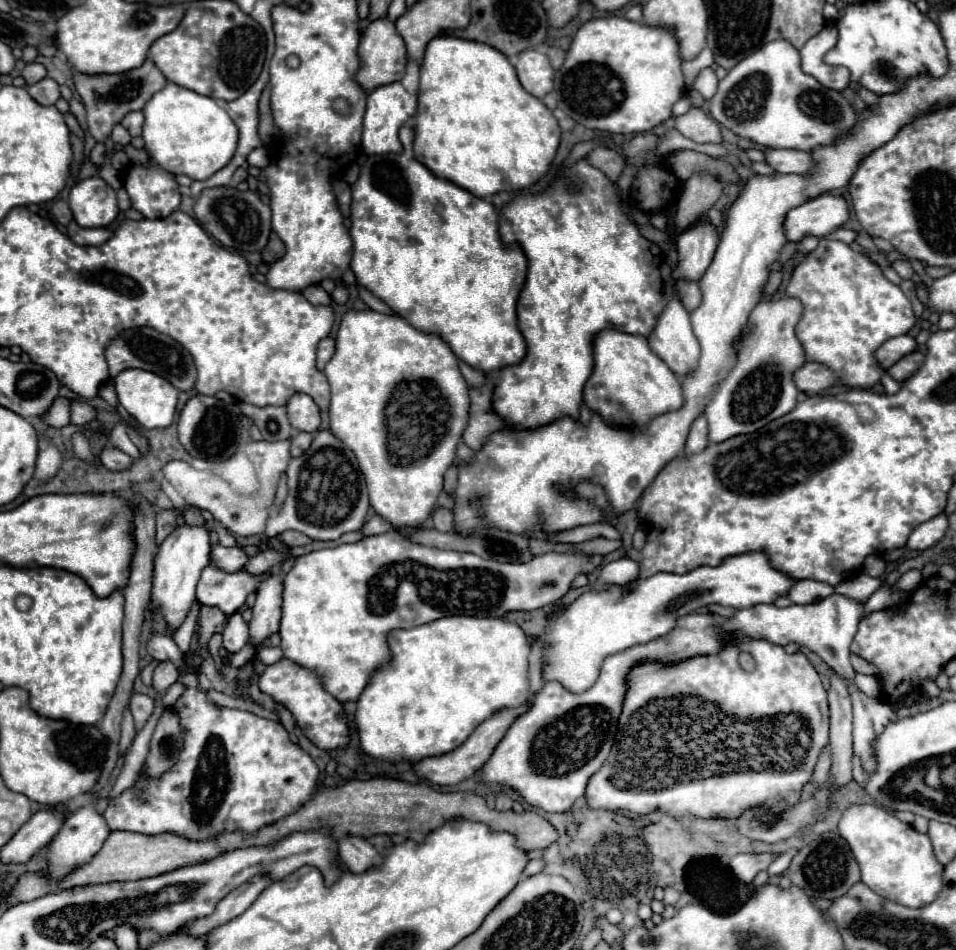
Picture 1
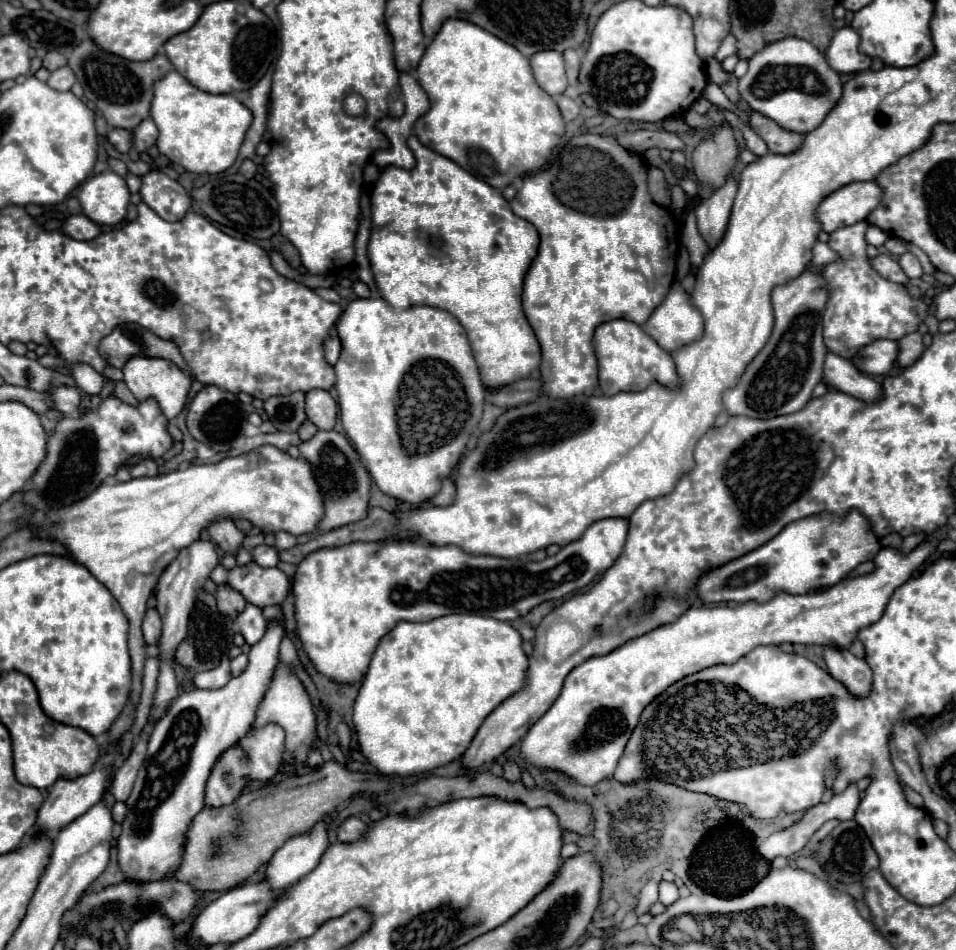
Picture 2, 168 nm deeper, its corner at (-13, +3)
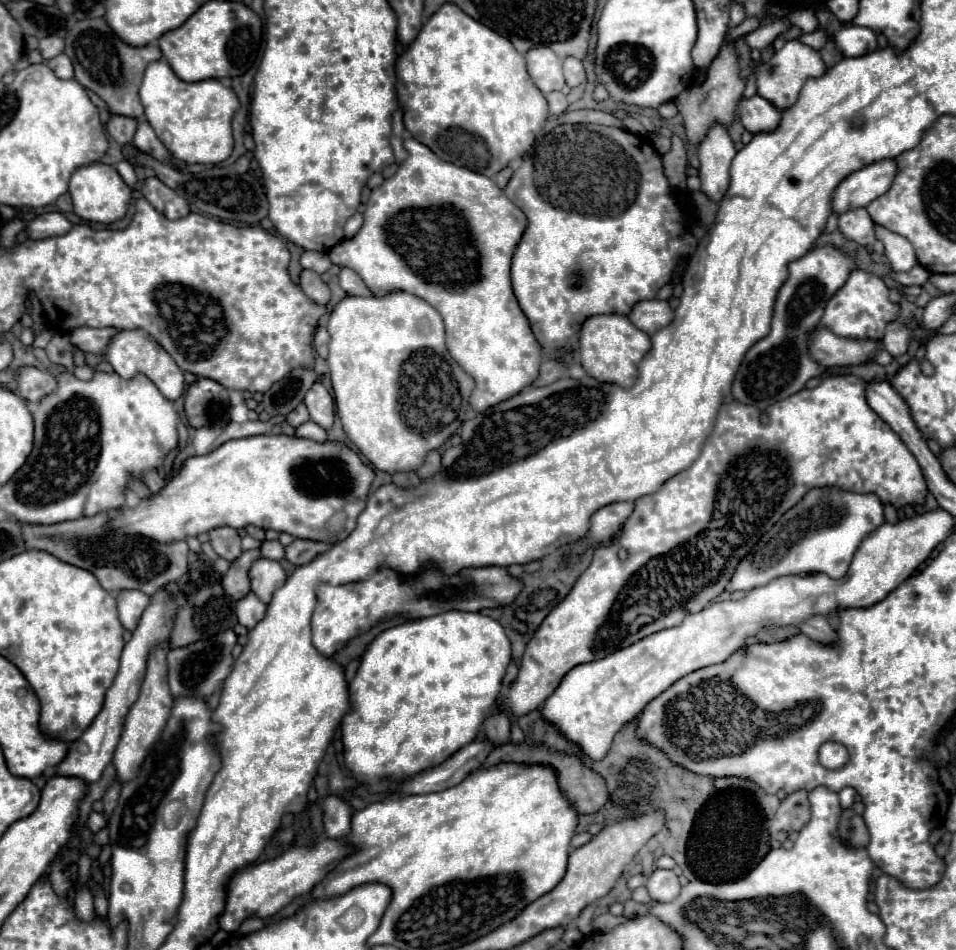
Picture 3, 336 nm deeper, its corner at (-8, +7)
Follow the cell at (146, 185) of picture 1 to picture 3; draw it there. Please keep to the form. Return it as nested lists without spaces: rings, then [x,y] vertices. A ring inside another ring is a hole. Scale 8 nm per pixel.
[[[147,178],[141,192],[151,202],[151,206],[155,206],[155,210],[159,214],[167,216],[169,220],[177,220],[177,218],[183,218],[189,214],[187,200],[181,198],[175,190],[167,188],[157,178]]]

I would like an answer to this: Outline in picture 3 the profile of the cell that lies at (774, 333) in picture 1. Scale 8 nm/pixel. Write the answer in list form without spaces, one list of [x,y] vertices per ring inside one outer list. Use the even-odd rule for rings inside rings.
[[[833,244],[817,246],[809,250],[801,260],[793,260],[789,264],[789,278],[777,294],[771,332],[749,348],[735,376],[735,400],[765,410],[769,406],[769,398],[771,404],[789,398],[791,394],[799,392],[809,378],[823,374],[823,368],[817,362],[811,362],[811,356],[807,354],[807,334],[819,324],[823,306],[847,282],[853,268],[855,260]]]

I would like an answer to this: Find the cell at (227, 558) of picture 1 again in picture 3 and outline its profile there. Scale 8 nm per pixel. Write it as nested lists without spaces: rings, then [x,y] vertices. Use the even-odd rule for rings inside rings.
[[[265,540],[261,544],[261,556],[271,558],[271,560],[281,560],[285,556],[285,548],[279,540]]]

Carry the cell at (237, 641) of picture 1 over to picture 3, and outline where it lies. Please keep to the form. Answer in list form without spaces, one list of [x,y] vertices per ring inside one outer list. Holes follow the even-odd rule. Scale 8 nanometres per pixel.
[[[249,592],[245,598],[237,602],[237,620],[239,624],[251,630],[257,622],[263,620],[265,610],[267,610],[267,604],[263,604],[253,592]]]

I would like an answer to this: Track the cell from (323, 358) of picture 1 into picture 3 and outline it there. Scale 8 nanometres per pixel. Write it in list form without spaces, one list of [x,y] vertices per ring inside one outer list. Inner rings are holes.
[[[317,326],[315,338],[313,338],[313,348],[321,358],[327,358],[327,344],[329,344],[329,334],[323,326]]]

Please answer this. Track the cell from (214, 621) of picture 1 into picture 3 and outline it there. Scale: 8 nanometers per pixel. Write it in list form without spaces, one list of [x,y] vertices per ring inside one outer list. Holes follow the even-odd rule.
[[[247,550],[247,552],[243,552],[231,564],[229,572],[223,576],[223,588],[235,600],[239,600],[239,598],[243,598],[243,596],[249,594],[249,590],[251,590],[251,586],[249,586],[249,568],[259,558],[261,558],[261,552],[259,550]]]

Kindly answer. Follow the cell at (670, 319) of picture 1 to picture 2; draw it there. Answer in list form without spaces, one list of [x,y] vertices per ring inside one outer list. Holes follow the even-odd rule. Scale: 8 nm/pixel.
[[[674,282],[668,296],[652,312],[644,330],[658,342],[666,352],[674,352],[688,342],[696,342],[704,334],[704,318],[692,306],[690,294],[680,282]]]

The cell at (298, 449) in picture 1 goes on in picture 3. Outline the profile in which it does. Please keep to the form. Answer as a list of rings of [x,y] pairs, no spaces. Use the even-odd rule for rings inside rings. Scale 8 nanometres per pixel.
[[[301,402],[293,412],[287,414],[287,422],[289,422],[291,426],[301,426],[301,424],[307,422],[307,420],[309,420],[309,412],[307,412],[307,408],[305,408],[303,402]]]

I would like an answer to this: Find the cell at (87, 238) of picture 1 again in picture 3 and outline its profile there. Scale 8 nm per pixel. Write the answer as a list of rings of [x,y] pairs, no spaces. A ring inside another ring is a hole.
[[[61,212],[41,214],[25,226],[25,232],[31,240],[61,236],[61,234],[67,234],[67,230],[71,230],[71,222]]]

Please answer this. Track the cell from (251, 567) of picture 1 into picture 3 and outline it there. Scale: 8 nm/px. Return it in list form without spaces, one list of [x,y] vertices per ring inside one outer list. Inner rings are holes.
[[[295,538],[287,548],[285,548],[285,558],[289,562],[293,562],[295,566],[301,566],[301,564],[307,564],[311,562],[313,558],[317,558],[321,552],[329,550],[331,546],[325,544],[325,542],[313,542],[313,540],[301,540],[301,538]]]

